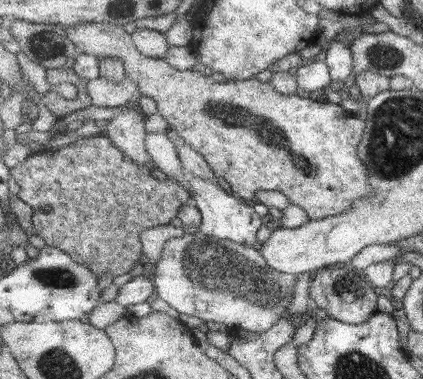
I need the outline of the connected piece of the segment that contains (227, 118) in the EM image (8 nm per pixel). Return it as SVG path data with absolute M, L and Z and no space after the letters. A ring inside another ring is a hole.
M91 22L65 27L78 52L99 58L121 57L125 61L126 75L137 82L141 94L157 102L157 112L170 124L170 128L205 157L236 197L251 201L262 191L283 192L291 204L303 208L312 220L324 220L339 216L357 200L374 194L368 180L367 166L359 156L359 143L365 135L367 122L358 118L347 104L302 98L296 93L285 95L277 91L270 81L253 78L221 83L193 70L177 70L164 58L145 56L137 48L132 34L119 25Z

